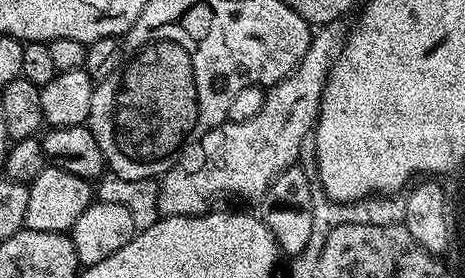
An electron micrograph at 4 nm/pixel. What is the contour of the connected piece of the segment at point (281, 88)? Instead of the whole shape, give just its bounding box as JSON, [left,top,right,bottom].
[156,48,335,217]

